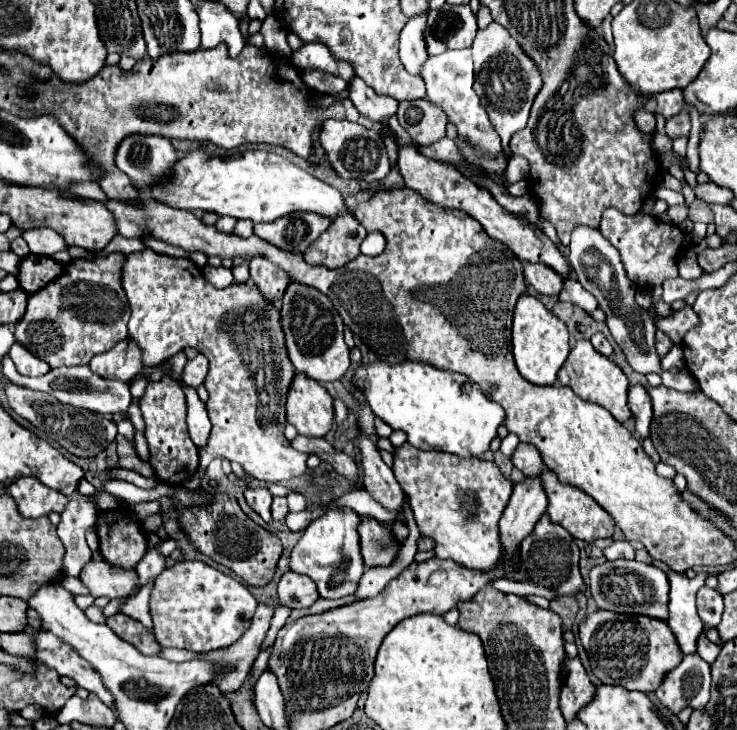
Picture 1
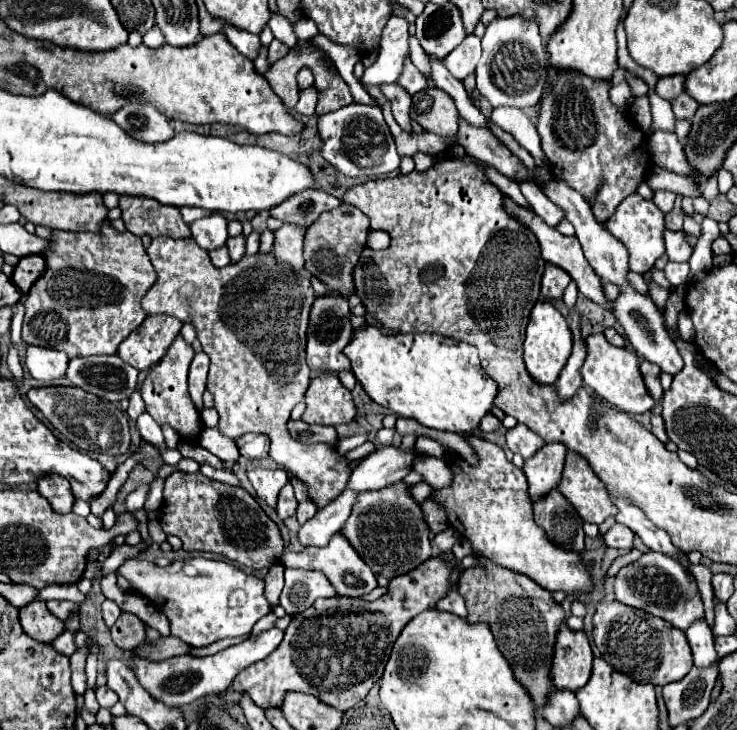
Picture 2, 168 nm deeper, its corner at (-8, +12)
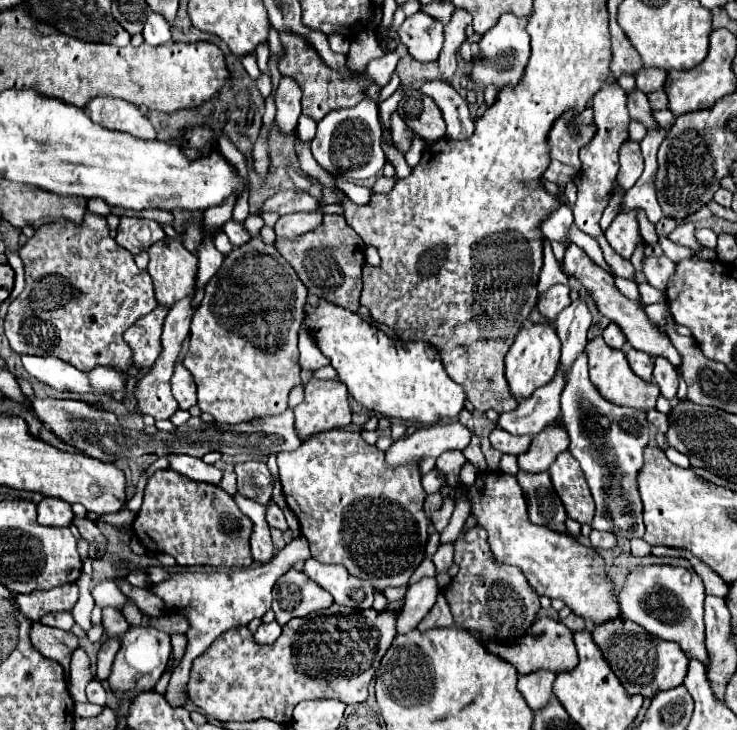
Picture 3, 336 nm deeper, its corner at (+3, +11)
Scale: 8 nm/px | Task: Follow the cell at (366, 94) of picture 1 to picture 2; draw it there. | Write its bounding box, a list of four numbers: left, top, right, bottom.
[380,84,412,134]

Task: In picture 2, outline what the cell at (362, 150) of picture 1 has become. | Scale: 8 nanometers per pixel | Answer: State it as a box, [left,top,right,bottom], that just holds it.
[318,104,400,178]

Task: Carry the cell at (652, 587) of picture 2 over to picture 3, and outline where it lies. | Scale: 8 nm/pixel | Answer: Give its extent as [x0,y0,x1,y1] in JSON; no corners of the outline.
[619,565,707,661]

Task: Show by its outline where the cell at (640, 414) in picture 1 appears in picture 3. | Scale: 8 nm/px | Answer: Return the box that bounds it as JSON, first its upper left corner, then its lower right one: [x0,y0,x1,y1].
[627,349,653,381]

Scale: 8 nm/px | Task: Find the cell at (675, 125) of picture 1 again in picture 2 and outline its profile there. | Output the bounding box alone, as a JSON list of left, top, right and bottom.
[672,92,700,120]

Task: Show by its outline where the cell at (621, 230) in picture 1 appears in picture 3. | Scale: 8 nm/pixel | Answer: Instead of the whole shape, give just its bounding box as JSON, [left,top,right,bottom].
[605,211,643,259]

